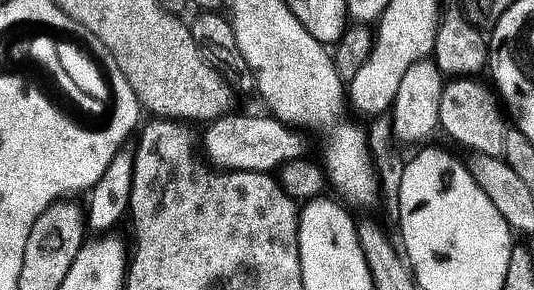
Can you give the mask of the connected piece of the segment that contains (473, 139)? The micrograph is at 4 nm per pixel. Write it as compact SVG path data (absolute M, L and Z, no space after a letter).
M455 77L443 85L438 125L441 133L444 132L454 141L459 142L466 152L502 158L508 118L495 91L480 81L482 80L477 77Z

